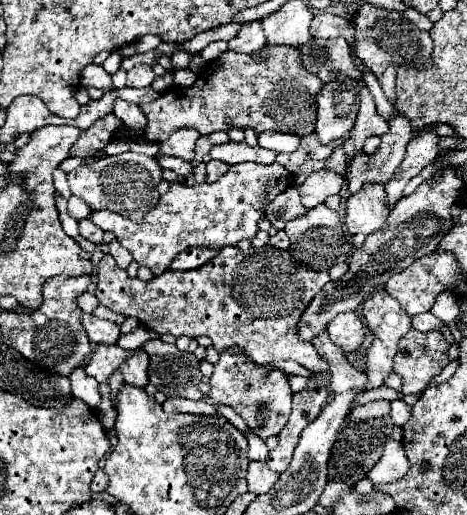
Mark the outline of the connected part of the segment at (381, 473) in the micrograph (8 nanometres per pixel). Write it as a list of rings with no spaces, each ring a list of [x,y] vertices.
[[[388,441],[384,447],[382,459],[368,471],[366,477],[372,481],[374,487],[378,487],[378,485],[386,485],[402,479],[408,473],[408,467],[410,467],[410,461],[404,453],[402,443]]]

